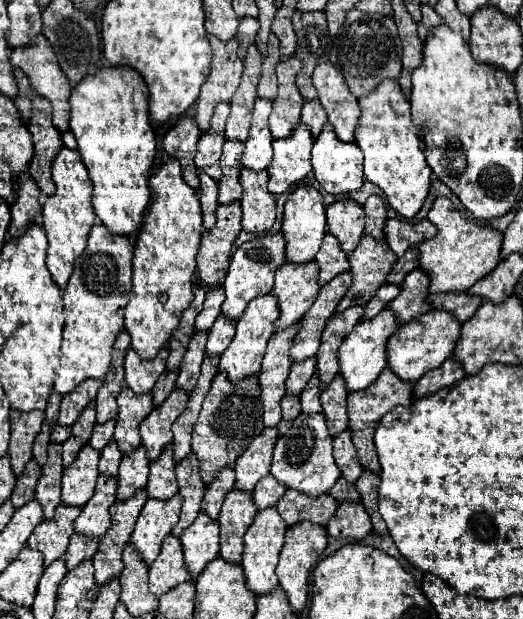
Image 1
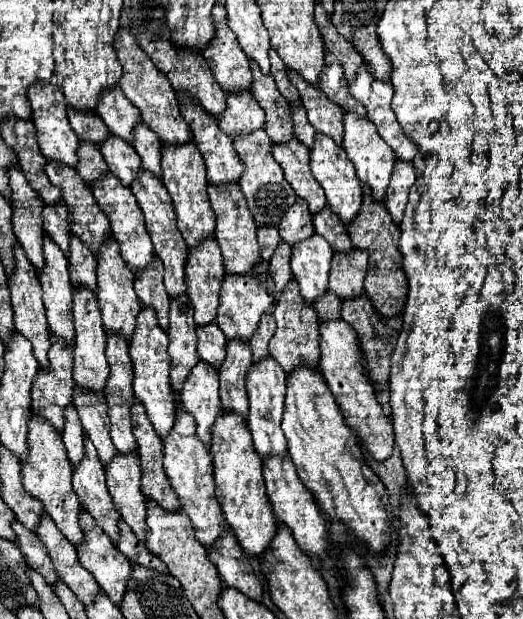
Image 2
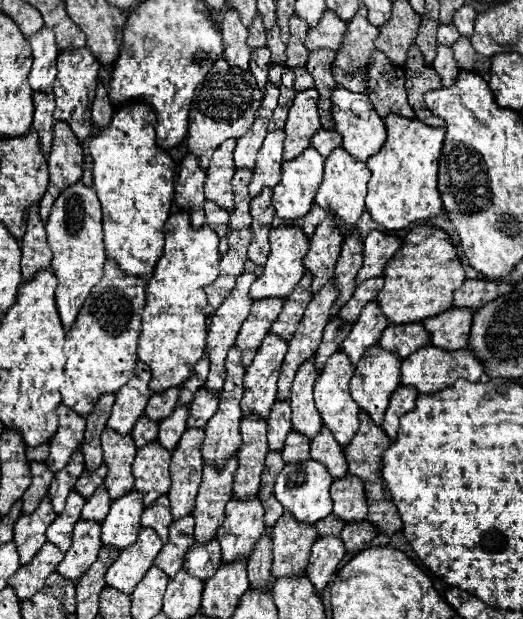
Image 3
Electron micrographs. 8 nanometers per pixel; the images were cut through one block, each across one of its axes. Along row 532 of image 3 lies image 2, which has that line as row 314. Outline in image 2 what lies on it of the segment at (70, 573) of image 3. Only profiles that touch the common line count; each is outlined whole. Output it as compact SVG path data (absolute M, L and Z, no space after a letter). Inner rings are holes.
M74 288L74 382L94 392L104 390L104 382L108 378L108 362L106 362L106 334L102 328L102 318L96 302L96 294L90 294L88 288Z

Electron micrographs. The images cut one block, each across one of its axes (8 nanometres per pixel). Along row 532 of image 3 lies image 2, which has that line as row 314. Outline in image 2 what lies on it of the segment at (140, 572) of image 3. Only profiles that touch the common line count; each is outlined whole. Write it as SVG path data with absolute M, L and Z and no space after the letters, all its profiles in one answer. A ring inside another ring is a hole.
M142 308L142 312L136 318L136 330L130 340L130 358L134 364L134 382L132 390L134 396L144 404L146 414L154 426L154 430L160 436L166 436L168 430L174 426L176 418L176 400L170 390L170 358L166 354L168 346L168 334L162 332L154 308Z

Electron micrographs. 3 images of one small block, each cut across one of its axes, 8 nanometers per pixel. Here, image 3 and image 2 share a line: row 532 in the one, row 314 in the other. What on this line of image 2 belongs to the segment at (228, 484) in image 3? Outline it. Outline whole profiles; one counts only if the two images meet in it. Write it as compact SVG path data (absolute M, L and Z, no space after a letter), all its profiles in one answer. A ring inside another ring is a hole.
M214 238L202 240L198 246L188 248L186 260L186 286L194 306L194 320L198 326L216 320L220 284L224 278L224 262Z

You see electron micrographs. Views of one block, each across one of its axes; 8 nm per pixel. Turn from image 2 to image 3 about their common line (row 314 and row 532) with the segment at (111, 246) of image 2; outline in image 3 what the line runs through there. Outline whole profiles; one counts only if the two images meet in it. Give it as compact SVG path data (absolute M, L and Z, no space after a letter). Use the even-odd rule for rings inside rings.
M132 490L130 494L112 502L108 516L102 522L102 542L116 548L126 548L134 544L140 532L140 516L144 512L142 494Z

